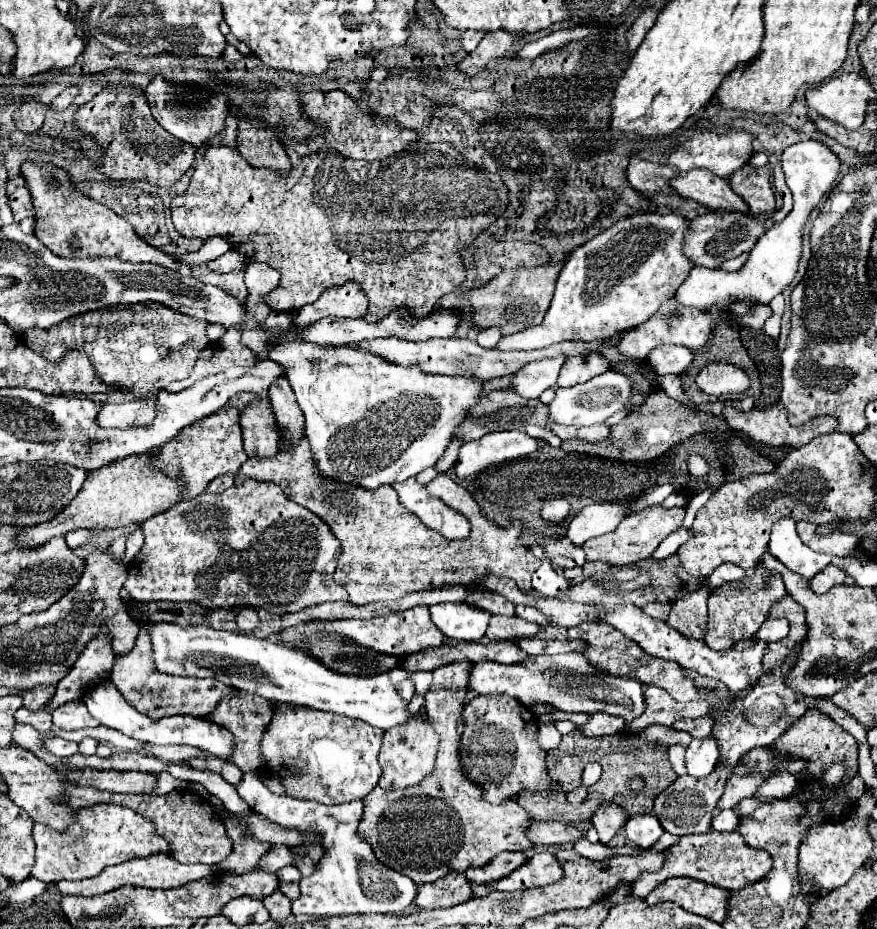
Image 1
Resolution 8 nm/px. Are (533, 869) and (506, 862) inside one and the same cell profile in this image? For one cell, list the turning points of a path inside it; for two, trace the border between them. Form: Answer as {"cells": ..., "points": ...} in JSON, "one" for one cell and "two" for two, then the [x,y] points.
{"cells":"two","points":[[485,884],[512,873],[523,865],[528,857]]}

